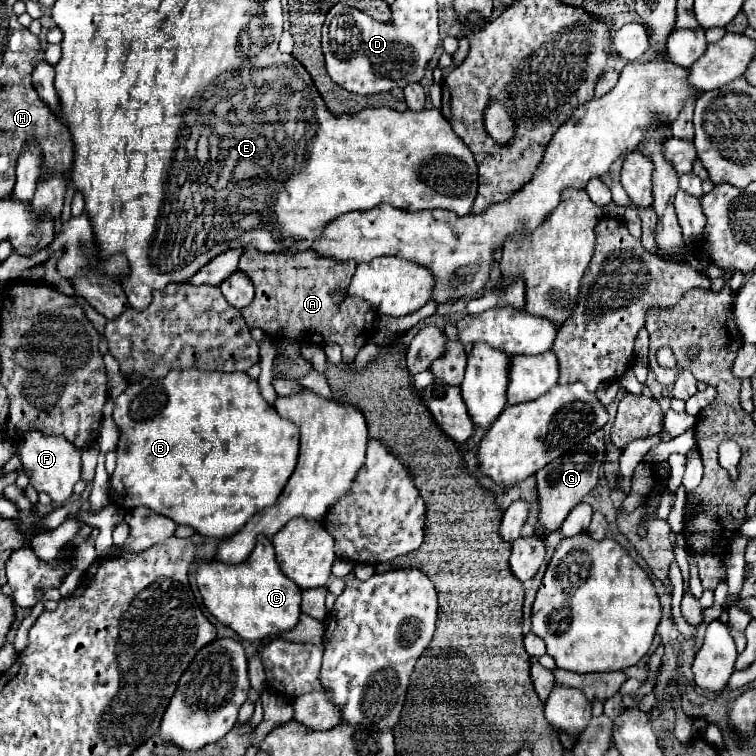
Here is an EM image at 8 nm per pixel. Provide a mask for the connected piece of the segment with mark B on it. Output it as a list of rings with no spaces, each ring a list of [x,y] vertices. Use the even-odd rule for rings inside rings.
[[[175,369],[163,379],[143,379],[139,383],[129,385],[119,397],[113,399],[113,419],[119,429],[119,445],[117,445],[117,467],[113,475],[109,477],[109,491],[111,499],[123,507],[123,509],[135,509],[135,507],[147,507],[159,515],[165,515],[173,519],[177,525],[189,525],[201,535],[209,537],[231,537],[237,531],[245,527],[245,523],[259,513],[261,509],[273,505],[285,487],[287,479],[291,477],[295,463],[297,463],[297,453],[299,453],[299,429],[287,419],[281,419],[273,407],[261,397],[259,385],[255,379],[251,379],[247,373],[211,373],[211,371],[199,371],[199,369]],[[115,485],[121,485],[123,491],[117,495]]]

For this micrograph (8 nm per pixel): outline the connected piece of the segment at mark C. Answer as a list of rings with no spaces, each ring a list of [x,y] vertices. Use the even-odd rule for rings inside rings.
[[[261,537],[247,563],[225,565],[225,563],[203,563],[197,569],[197,585],[205,607],[219,623],[231,627],[241,639],[261,641],[277,637],[289,629],[295,629],[301,617],[301,589],[283,575],[275,561],[273,545]]]

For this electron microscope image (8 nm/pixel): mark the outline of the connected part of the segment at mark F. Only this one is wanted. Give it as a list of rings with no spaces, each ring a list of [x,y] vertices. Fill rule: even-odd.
[[[29,431],[19,443],[21,463],[29,477],[29,485],[37,493],[47,493],[55,505],[63,505],[71,495],[75,483],[81,479],[81,451],[63,437],[41,435],[39,431]]]

